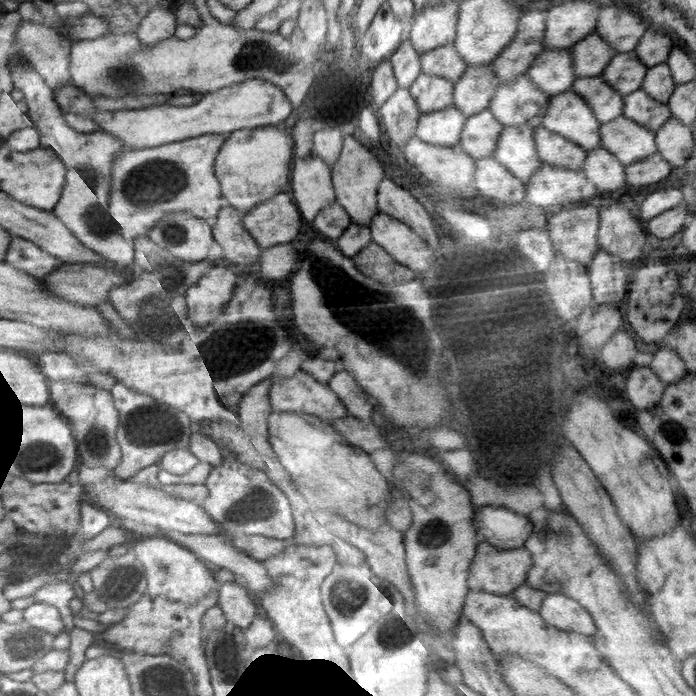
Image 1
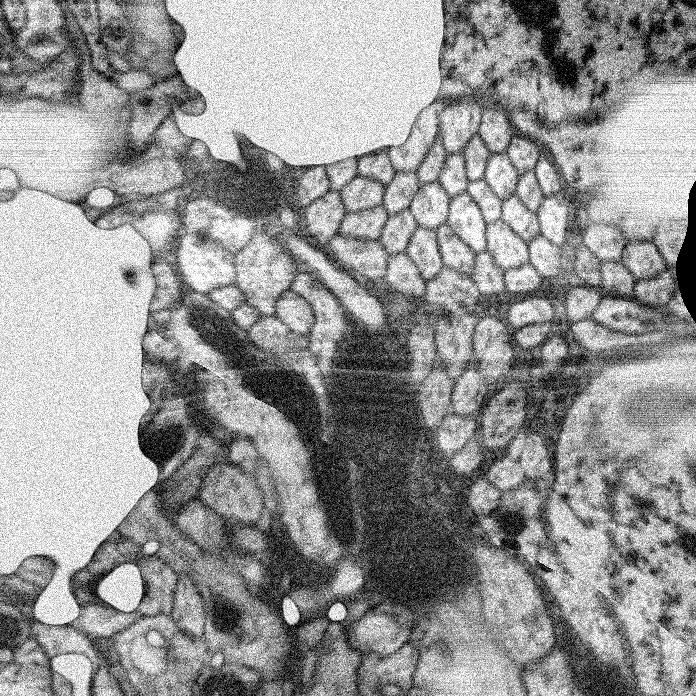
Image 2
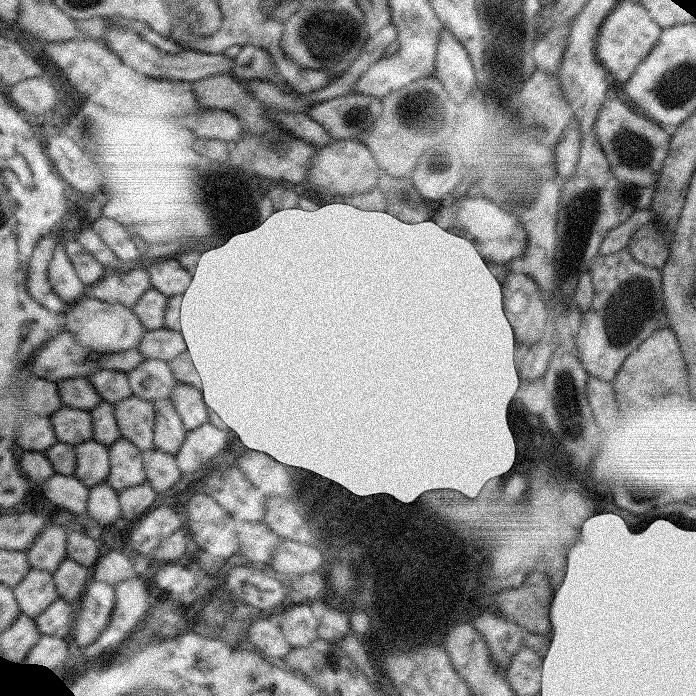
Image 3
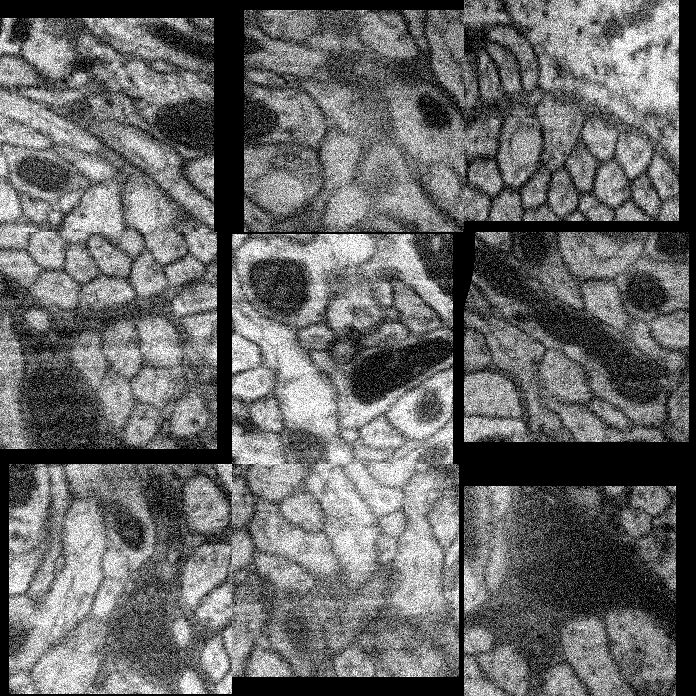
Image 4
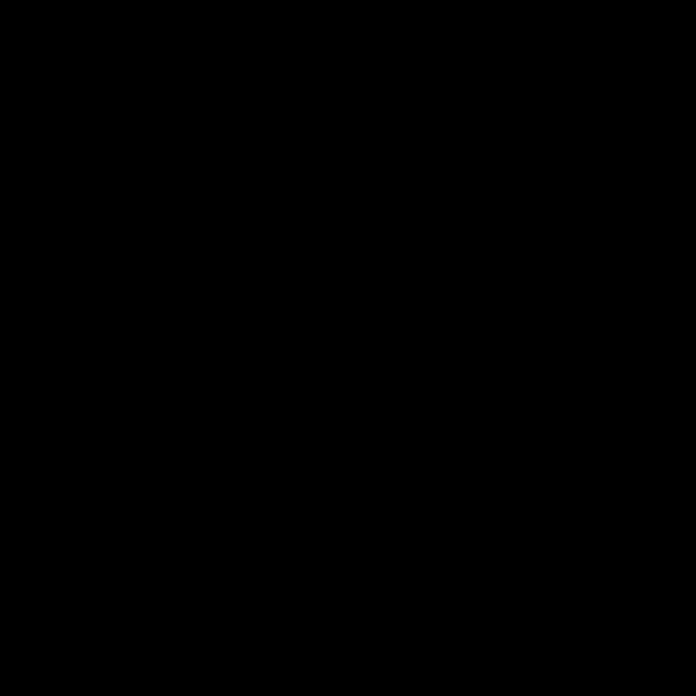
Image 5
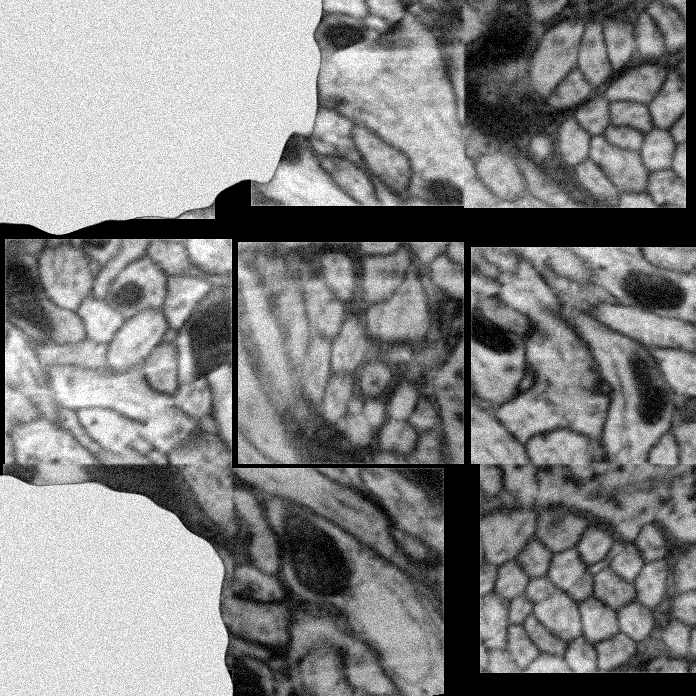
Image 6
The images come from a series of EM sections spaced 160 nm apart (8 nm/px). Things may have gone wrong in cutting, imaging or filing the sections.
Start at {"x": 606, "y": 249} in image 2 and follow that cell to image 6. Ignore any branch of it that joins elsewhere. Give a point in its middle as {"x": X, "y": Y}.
{"x": 695, "y": 608}

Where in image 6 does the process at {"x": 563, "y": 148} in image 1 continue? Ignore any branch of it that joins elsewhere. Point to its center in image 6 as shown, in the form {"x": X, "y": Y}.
{"x": 547, "y": 643}

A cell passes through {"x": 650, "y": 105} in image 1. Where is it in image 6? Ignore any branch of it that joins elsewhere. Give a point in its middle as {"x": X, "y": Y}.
{"x": 616, "y": 593}

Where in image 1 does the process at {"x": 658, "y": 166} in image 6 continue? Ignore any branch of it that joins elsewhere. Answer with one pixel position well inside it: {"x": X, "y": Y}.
{"x": 472, "y": 93}

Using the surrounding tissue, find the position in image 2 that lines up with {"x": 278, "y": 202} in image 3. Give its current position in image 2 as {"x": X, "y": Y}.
{"x": 201, "y": 213}

